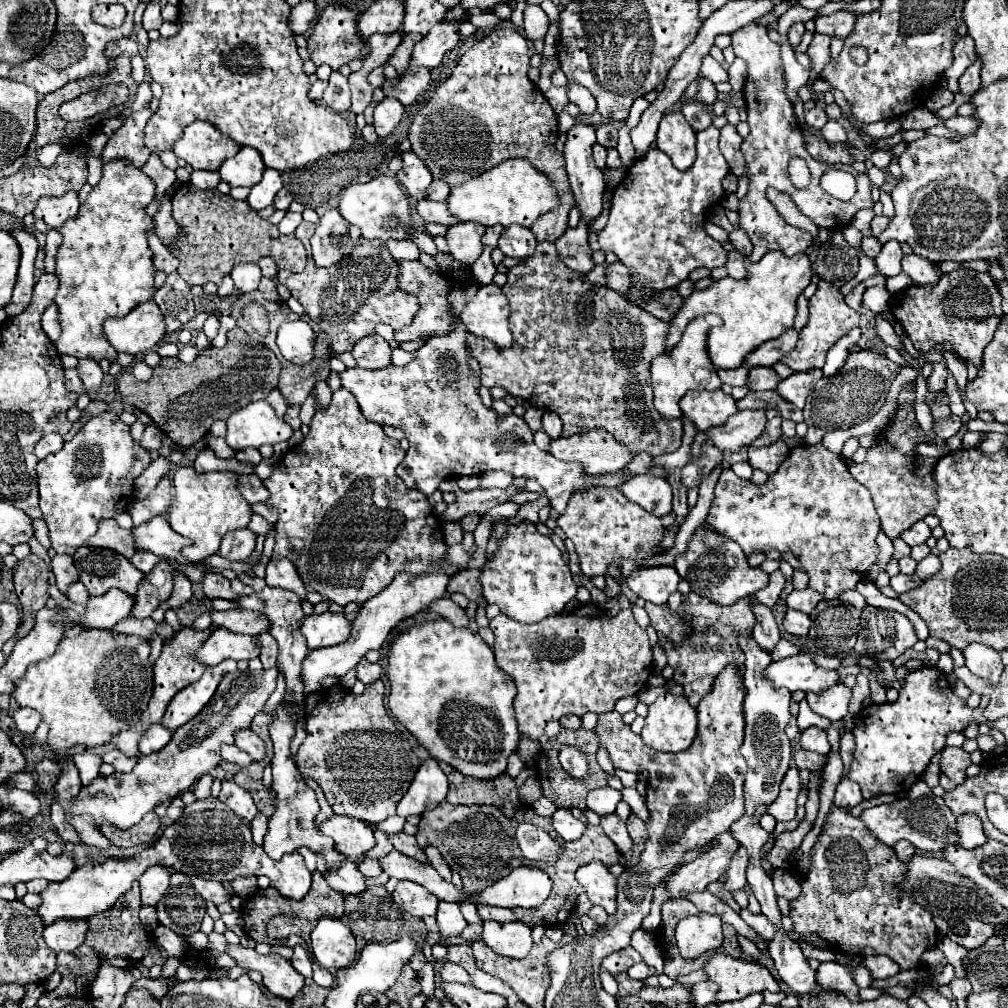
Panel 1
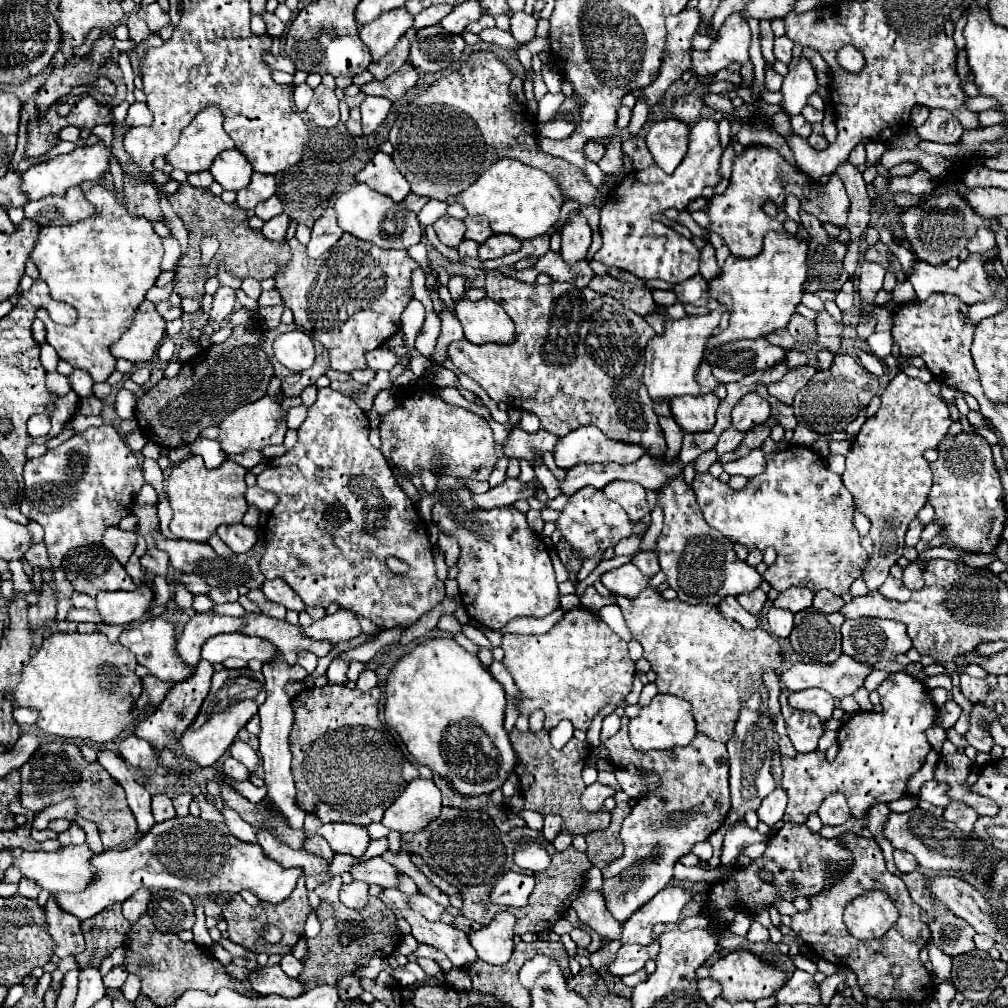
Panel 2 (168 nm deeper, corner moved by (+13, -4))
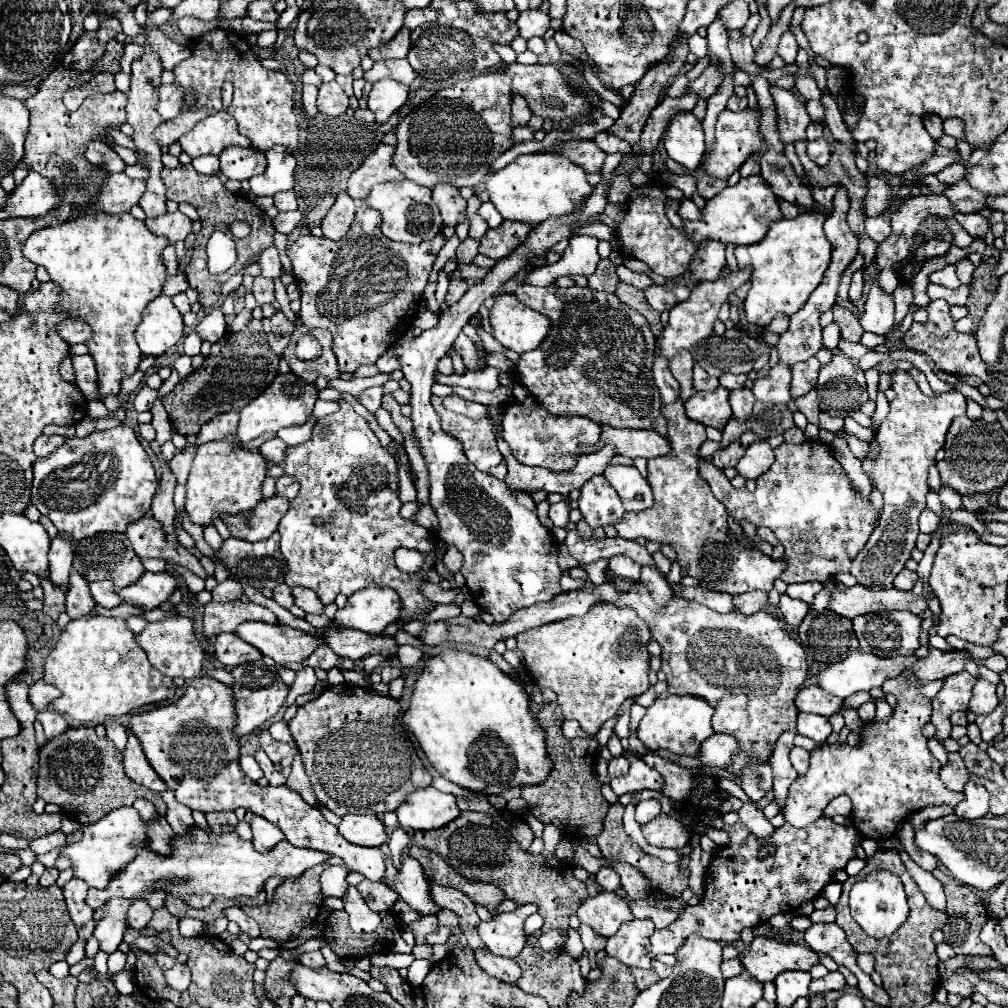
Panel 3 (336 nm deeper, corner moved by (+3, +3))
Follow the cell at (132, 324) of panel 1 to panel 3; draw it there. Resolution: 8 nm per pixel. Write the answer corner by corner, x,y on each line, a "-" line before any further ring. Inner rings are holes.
162,292
144,310
142,322
136,328
136,342
144,356
160,356
182,338
182,332
182,316
170,296

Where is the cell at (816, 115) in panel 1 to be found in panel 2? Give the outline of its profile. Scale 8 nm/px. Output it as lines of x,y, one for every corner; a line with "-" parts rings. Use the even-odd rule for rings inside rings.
796,115
796,117
792,119
792,129
794,129
794,133
796,133
798,137
802,137
802,139
808,139
808,135
812,133
812,125
810,125
802,115

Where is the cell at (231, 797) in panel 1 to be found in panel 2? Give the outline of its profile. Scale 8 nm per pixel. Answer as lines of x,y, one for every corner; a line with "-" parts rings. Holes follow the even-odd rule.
224,807
224,819
226,819
226,825
230,829
230,833
244,841
244,843
256,843
256,829
252,825
248,825
236,811
230,811
228,807

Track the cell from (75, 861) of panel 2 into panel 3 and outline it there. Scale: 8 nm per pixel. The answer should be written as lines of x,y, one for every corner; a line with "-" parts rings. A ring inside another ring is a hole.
118,808
112,810
110,814
106,814
102,820
94,822
94,824
86,824
84,826
84,836
80,842
76,844
66,844
60,850
60,856
68,858
72,862
72,872
74,878
86,880
88,886
94,888
106,888
110,878
124,868
126,864
130,864
136,856
132,844
140,842
146,844
148,836
146,836
146,822
142,822
140,814
134,808

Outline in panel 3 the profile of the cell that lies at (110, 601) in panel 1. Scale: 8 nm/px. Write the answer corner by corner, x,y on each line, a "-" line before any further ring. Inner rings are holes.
144,572
138,582
122,588
118,594
124,602
140,608
154,610
176,590
176,580
168,572

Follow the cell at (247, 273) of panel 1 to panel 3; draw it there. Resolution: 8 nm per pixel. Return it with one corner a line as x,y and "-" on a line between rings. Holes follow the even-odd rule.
214,308
194,330
202,336
202,340
218,342
226,330
226,314
220,308

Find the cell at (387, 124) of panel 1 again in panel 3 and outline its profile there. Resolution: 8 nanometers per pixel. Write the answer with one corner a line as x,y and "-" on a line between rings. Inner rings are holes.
378,80
368,94
368,108
374,112
376,122
386,122
408,98
408,86
396,80

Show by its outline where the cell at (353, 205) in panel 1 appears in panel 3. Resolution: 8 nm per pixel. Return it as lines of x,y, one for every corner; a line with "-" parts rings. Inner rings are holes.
410,180
376,184
366,198
358,200
358,204
366,206
366,208
374,208
374,210
378,210
382,214
380,230
384,232
386,238
390,238
394,242
420,244
424,240
430,240
432,236
436,236
438,228
442,226
440,212
436,208
434,200
432,200
432,192
428,188
424,188
424,186
418,186
418,184
410,182

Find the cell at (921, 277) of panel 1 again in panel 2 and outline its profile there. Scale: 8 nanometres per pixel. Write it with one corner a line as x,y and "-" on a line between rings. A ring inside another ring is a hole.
992,247
986,253
970,253
968,259
958,265
958,269
950,269
948,265
936,265
936,267
932,267
932,265
928,265
924,261
918,261
914,273
908,275
908,281
914,285
918,301
926,301
932,293
956,295
966,305
978,303
978,301
988,301
988,299
992,299
992,293
990,293
990,287
988,287
988,273
986,273
984,265
994,255
998,255
998,247

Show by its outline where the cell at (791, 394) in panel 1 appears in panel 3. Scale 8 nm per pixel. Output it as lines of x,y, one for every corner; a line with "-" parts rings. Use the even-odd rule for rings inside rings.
812,356
806,362
800,362
792,366
792,382
790,382
790,394
794,398
806,396
810,390
816,388
816,378
818,378
820,362

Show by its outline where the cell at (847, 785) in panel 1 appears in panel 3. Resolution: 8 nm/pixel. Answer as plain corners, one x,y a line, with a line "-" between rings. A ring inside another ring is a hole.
836,796
828,806
826,806
826,810
824,810
824,816
850,816
850,812
852,812
852,802
848,800
848,796

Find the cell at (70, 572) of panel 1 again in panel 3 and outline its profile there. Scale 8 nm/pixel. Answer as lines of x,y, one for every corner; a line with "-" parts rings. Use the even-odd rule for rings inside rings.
70,572
70,586
66,590
66,612
70,618
82,618
94,608
94,600
88,590
88,582
76,572

